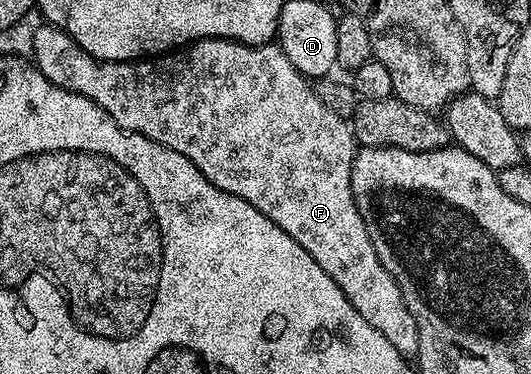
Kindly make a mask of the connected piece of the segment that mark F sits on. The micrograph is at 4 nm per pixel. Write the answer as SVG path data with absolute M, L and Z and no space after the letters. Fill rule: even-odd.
M45 23L39 25L39 29L30 37L30 49L34 52L32 54L34 65L44 75L44 79L56 83L56 87L64 87L64 91L82 93L88 99L92 99L92 103L104 107L104 111L108 111L108 115L112 115L112 119L116 119L116 123L120 127L144 135L164 147L172 147L172 151L180 151L180 155L184 155L184 159L188 159L216 187L220 187L240 199L250 201L252 207L256 207L256 211L268 215L268 219L272 219L272 223L276 223L276 227L280 227L280 231L288 231L288 235L292 235L292 239L296 239L296 243L300 243L300 247L304 247L304 251L308 251L308 255L312 255L312 259L316 259L316 263L320 263L320 267L324 267L324 271L328 271L332 283L336 283L336 287L340 287L340 291L344 291L348 303L352 303L352 307L356 307L356 311L360 311L360 315L364 315L364 319L368 319L368 323L372 323L372 327L376 327L376 331L380 331L380 335L384 335L388 339L388 343L392 343L392 347L396 347L396 351L400 351L402 357L417 358L420 347L420 331L416 327L416 319L412 319L412 311L408 311L396 279L392 279L392 275L388 275L388 267L384 267L384 263L380 263L380 259L376 255L376 247L372 247L372 239L368 239L368 227L364 227L364 219L360 219L360 211L356 207L356 199L352 195L350 180L352 179L356 142L351 122L321 102L315 86L300 71L296 71L296 67L292 67L292 63L288 63L288 55L284 55L284 51L279 45L276 43L245 45L239 41L225 41L219 37L208 37L205 41L196 41L192 45L149 59L101 61L88 55L88 51L84 51L80 47L80 43L76 43L76 39L72 39L64 30Z

